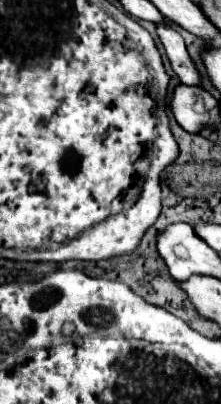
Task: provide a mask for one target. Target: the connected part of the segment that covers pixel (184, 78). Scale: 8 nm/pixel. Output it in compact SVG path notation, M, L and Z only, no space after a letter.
M158 25L158 37L160 37L160 41L162 41L164 49L166 49L166 55L168 55L170 63L172 63L172 69L176 71L180 81L184 85L200 85L200 71L196 69L194 61L190 59L180 33L174 31L172 27Z

